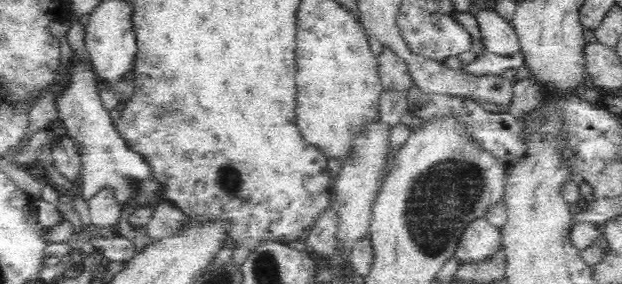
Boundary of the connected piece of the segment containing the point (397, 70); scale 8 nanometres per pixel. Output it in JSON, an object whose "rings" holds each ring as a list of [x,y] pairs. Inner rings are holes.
{"rings":[[[388,45],[383,47],[384,50],[382,50],[380,56],[377,56],[377,69],[383,89],[410,90],[414,82],[412,82],[412,77],[410,77],[406,61],[394,49],[388,47]]]}

